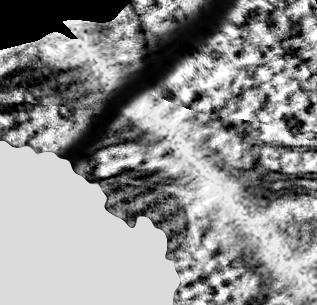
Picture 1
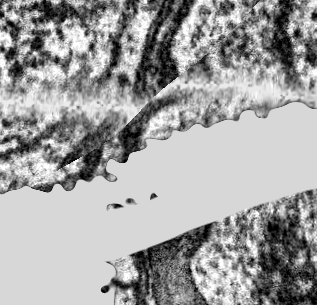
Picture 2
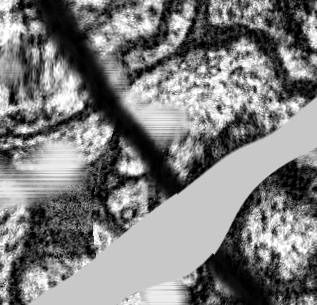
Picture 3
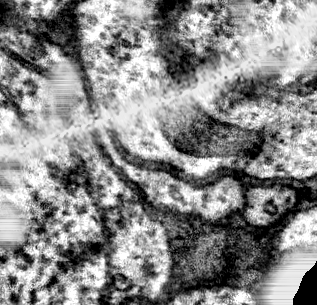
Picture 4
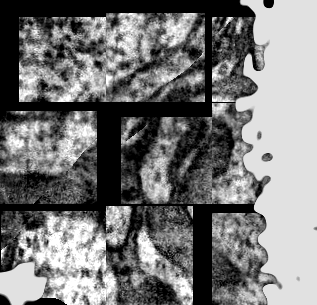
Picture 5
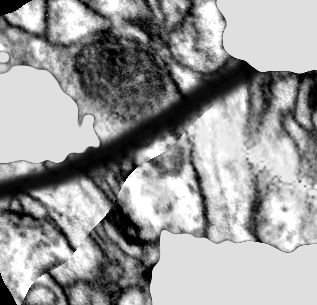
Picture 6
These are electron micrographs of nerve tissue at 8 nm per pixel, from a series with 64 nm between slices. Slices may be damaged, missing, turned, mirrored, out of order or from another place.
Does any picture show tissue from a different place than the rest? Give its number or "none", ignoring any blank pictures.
6

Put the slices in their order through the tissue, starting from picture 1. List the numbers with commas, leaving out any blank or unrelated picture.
1, 5, 2, 3, 4

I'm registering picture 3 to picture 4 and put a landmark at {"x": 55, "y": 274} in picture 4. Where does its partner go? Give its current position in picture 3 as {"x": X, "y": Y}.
{"x": 15, "y": 48}

